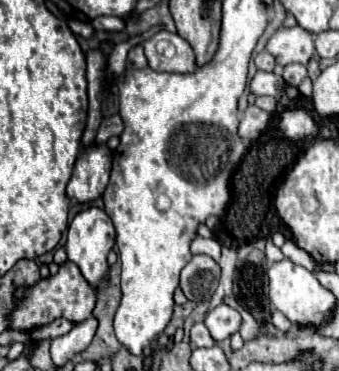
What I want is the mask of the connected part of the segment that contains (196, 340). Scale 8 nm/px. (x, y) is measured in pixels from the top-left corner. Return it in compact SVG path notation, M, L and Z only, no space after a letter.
M195 323L191 329L191 345L193 347L213 347L215 339L209 335L207 327L203 323Z

